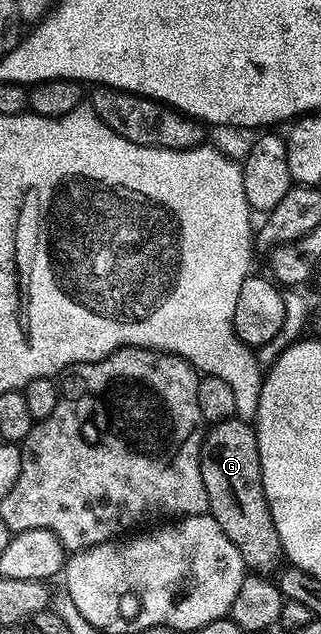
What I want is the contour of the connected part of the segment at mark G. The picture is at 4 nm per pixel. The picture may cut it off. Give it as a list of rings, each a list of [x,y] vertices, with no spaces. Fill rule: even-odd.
[[[237,417],[215,423],[205,433],[204,444],[200,447],[200,471],[202,472],[202,484],[206,484],[208,513],[214,520],[218,520],[218,528],[226,532],[230,544],[238,548],[238,556],[242,556],[245,567],[254,574],[275,575],[285,561],[284,549],[262,484],[258,440],[253,423]]]

